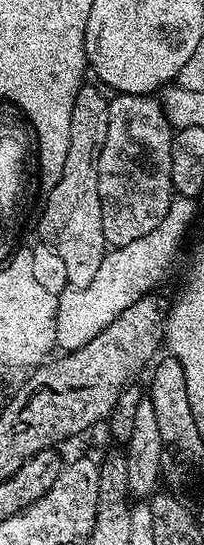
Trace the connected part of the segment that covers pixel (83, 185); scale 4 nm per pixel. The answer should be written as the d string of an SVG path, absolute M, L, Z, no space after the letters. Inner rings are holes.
M91 84L81 85L74 99L74 115L70 115L70 151L66 151L66 167L62 167L62 179L58 179L58 183L49 191L44 201L44 210L38 218L39 240L54 251L58 251L58 256L66 267L68 284L74 289L81 289L86 287L86 283L91 283L106 252L106 242L102 235L102 207L98 195L98 159L100 146L106 143L109 98L103 97L99 93L101 90L95 84L92 84L93 86Z

